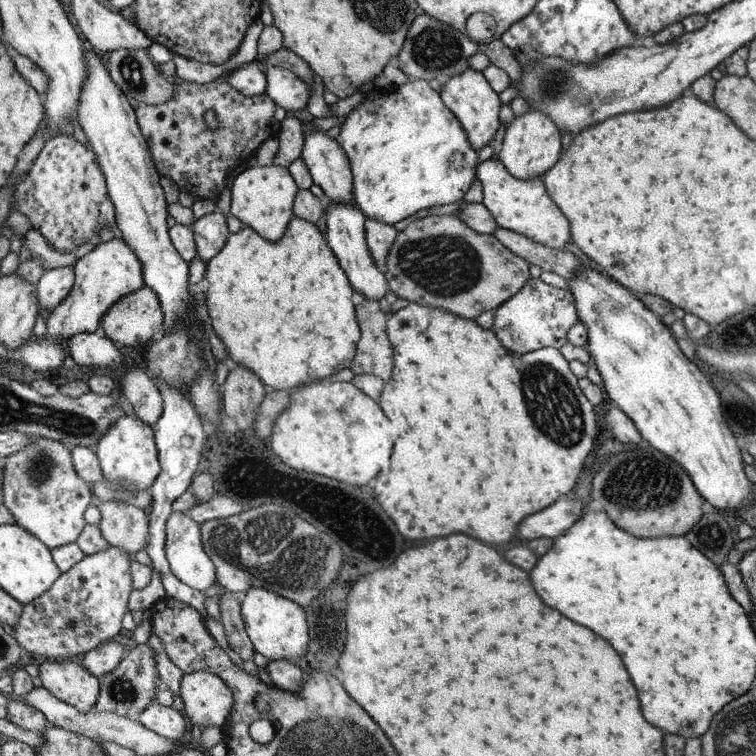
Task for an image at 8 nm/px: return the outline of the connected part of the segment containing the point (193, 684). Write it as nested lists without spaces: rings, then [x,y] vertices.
[[[197,671],[184,675],[180,682],[180,698],[184,704],[184,714],[192,725],[204,729],[207,726],[222,727],[235,705],[235,695],[212,672]]]

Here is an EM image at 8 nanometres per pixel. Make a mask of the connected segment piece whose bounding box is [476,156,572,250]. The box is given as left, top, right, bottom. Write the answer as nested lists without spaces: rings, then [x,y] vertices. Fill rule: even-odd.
[[[495,156],[478,166],[476,176],[482,184],[483,204],[492,214],[498,227],[522,234],[534,240],[536,244],[544,244],[552,250],[564,250],[567,243],[572,240],[568,218],[564,217],[560,208],[549,198],[540,177],[536,176],[529,180],[514,178]]]

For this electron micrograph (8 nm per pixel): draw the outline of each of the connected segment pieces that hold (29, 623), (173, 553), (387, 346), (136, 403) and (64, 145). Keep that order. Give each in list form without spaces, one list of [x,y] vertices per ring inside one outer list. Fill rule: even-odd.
[[[111,546],[98,554],[85,557],[79,565],[62,573],[59,581],[47,593],[23,606],[16,628],[11,628],[15,630],[13,634],[18,645],[30,654],[45,656],[47,659],[61,658],[62,661],[74,661],[77,656],[98,648],[102,642],[116,638],[122,628],[122,616],[126,612],[126,604],[130,604],[134,589],[130,562],[132,558],[122,548]]]
[[[184,512],[170,514],[165,530],[165,554],[170,572],[186,586],[203,593],[217,582],[215,562],[203,547],[201,526],[188,514]]]
[[[357,300],[355,314],[361,336],[350,368],[354,375],[374,374],[386,384],[394,368],[394,350],[388,340],[389,313],[376,300]]]
[[[136,367],[126,373],[122,378],[122,390],[144,424],[154,427],[163,417],[163,396],[144,370]]]
[[[56,134],[46,139],[45,147],[34,160],[32,168],[20,182],[16,182],[11,202],[12,212],[22,212],[34,229],[42,233],[46,243],[56,248],[56,251],[60,250],[60,253],[76,251],[88,241],[98,243],[97,237],[104,226],[117,231],[115,206],[112,206],[111,198],[108,198],[103,170],[100,170],[100,165],[96,162],[94,151],[80,144],[72,134]]]

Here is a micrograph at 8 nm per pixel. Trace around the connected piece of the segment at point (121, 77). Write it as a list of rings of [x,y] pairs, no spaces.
[[[118,48],[104,55],[106,70],[116,86],[136,102],[164,104],[174,96],[174,84],[168,82],[147,50]]]

